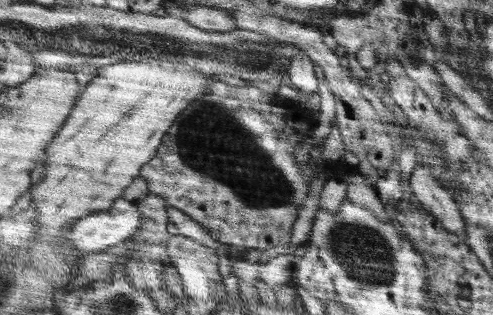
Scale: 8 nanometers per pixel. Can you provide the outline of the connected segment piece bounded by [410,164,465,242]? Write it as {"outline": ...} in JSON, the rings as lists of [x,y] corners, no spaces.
{"outline":[[[416,165],[414,172],[410,174],[410,188],[420,201],[419,204],[433,216],[434,221],[442,223],[448,232],[458,234],[465,242],[465,223],[460,208],[451,192],[432,178],[426,166]]]}

